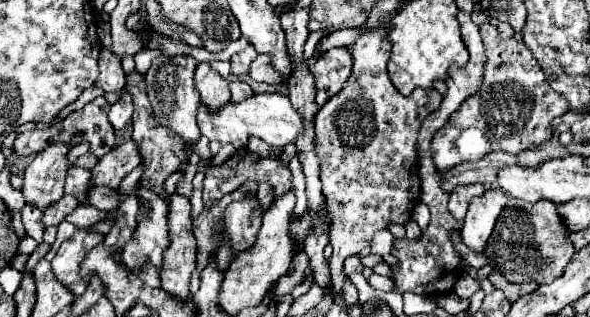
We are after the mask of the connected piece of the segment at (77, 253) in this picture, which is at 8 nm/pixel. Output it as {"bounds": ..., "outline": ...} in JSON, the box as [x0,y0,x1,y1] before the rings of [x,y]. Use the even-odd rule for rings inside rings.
{"bounds":[52,230,104,296],"outline":[[[76,230],[70,240],[66,240],[58,254],[52,258],[52,272],[58,278],[58,282],[70,290],[74,296],[84,294],[88,280],[82,280],[78,276],[82,260],[90,254],[94,246],[98,246],[104,240],[100,234],[92,234],[90,230]]]}

